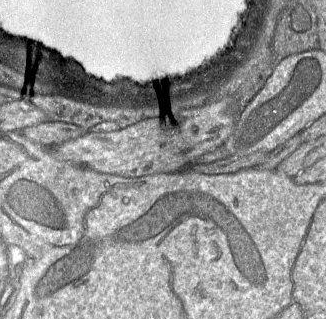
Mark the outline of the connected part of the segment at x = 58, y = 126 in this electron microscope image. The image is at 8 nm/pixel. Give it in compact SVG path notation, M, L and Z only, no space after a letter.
M47 121L20 131L23 137L45 148L59 146L67 141L86 135L89 129L80 126Z

